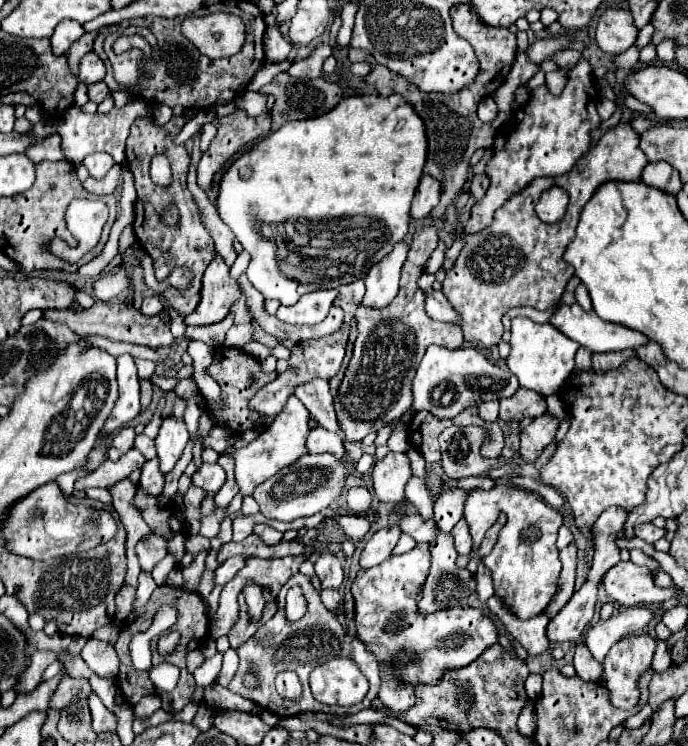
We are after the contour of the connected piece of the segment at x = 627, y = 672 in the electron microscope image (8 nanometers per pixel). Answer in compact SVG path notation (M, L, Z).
M639 634L639 636L629 636L623 638L621 642L617 642L617 646L613 646L609 650L609 654L603 660L603 674L601 674L601 684L609 690L609 702L615 708L621 710L631 710L637 702L639 702L639 692L637 692L637 682L641 678L641 674L651 666L651 658L655 654L655 646L657 640Z

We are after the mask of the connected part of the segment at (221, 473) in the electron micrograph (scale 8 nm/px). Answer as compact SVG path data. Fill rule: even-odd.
M203 464L201 470L193 474L193 484L209 494L215 494L225 484L225 470L217 464Z

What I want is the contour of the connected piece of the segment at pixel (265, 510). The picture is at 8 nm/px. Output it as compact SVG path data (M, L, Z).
M305 454L291 468L281 470L277 476L269 478L253 492L253 498L261 506L261 514L265 518L277 518L291 522L301 516L311 516L319 510L329 508L345 490L347 462L345 458L337 458L335 454Z

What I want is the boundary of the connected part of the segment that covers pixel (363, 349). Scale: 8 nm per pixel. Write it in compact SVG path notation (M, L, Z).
M433 224L419 226L413 234L411 250L401 274L399 294L385 308L369 308L359 304L355 312L357 320L357 340L353 346L353 356L349 360L347 372L341 380L337 396L333 402L339 428L347 442L359 442L367 434L377 432L391 420L405 414L413 404L411 384L415 370L431 344L455 350L463 346L463 332L459 326L443 324L427 316L425 312L425 292L419 288L417 280L425 270L425 262L437 246L437 228Z

